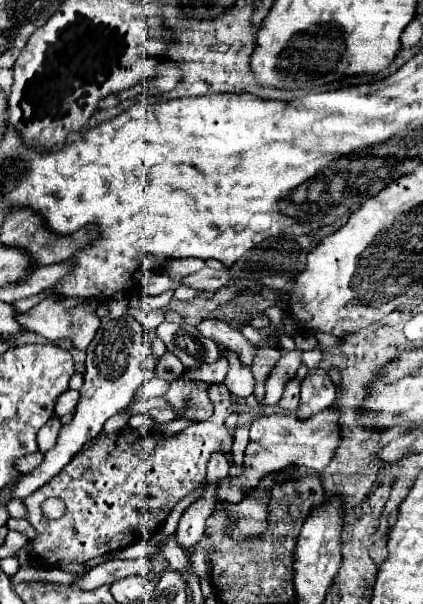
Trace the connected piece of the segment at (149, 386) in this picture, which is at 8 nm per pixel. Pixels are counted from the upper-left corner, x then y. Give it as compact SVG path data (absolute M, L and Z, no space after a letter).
M154 379L154 381L146 383L146 385L142 385L142 387L136 391L136 395L138 395L138 399L150 399L150 397L162 395L164 391L166 391L166 381Z

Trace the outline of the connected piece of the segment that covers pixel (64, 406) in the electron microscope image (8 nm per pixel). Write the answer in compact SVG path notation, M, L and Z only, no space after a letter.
M66 391L66 393L62 393L62 397L58 397L58 401L56 401L56 415L58 417L64 417L64 415L72 415L74 411L76 411L76 407L78 407L78 399L80 399L80 393L78 391Z

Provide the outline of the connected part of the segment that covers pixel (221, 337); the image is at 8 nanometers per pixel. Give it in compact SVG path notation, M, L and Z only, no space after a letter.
M206 319L198 325L198 331L204 337L210 337L212 341L216 341L222 349L234 351L240 355L240 361L244 361L246 365L252 365L256 351L260 349L258 345L250 343L240 329L232 327L228 321L220 321L220 319Z

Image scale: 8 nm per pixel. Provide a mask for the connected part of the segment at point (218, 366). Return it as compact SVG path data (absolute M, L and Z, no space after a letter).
M220 357L214 365L202 365L202 369L186 369L184 373L190 373L194 379L202 379L206 383L222 383L228 371L228 361Z

